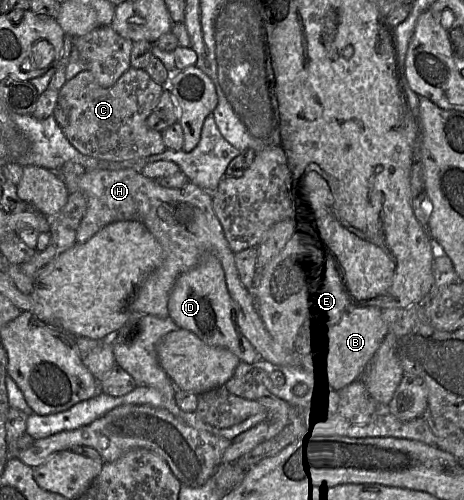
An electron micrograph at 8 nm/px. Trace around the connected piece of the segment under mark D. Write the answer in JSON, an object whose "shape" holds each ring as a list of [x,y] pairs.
{"shape":[[[206,255],[194,268],[179,275],[170,293],[167,307],[168,316],[180,329],[193,332],[206,344],[227,348],[242,362],[252,364],[261,360],[238,326],[224,270],[215,255]]]}

